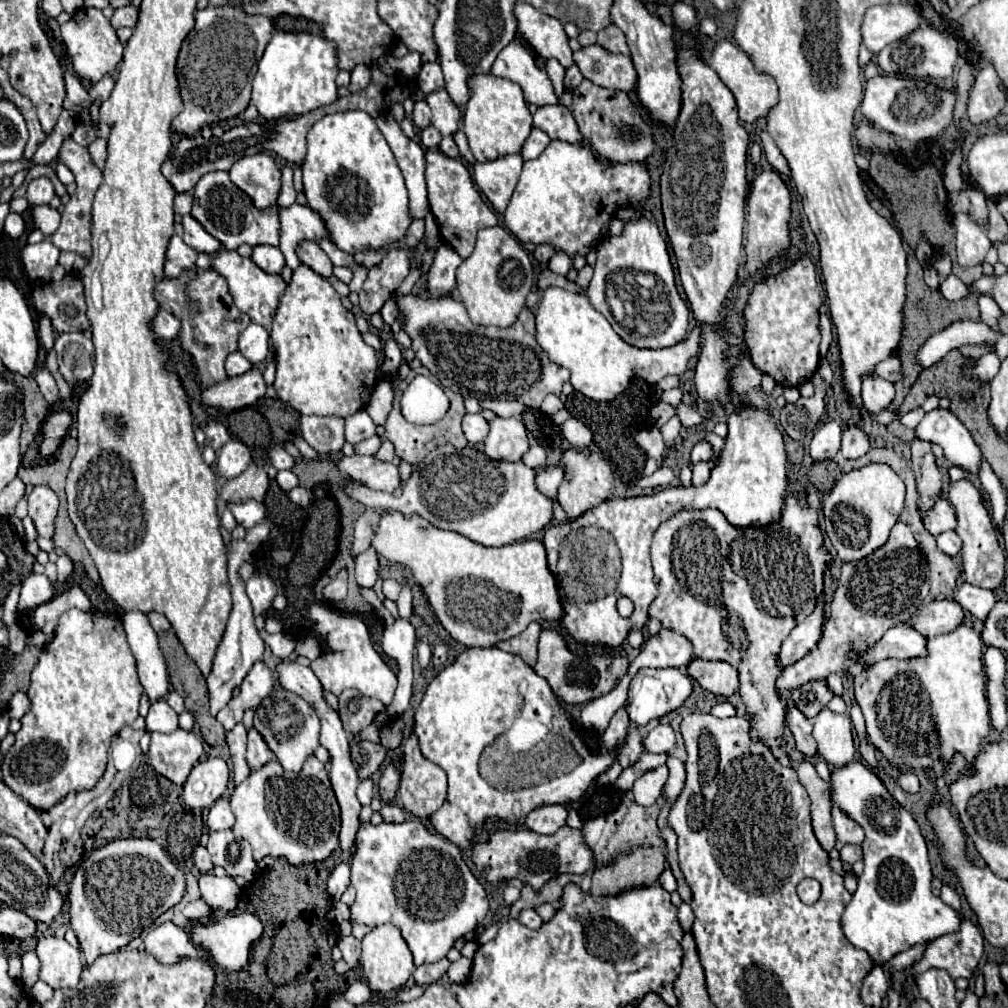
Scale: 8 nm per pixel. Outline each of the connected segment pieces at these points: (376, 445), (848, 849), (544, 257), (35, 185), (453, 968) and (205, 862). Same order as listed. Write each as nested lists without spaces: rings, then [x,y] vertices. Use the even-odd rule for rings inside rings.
[[[375,434],[373,438],[359,442],[359,444],[355,446],[355,454],[359,454],[359,456],[373,456],[379,448],[381,448],[381,438]]]
[[[845,844],[841,850],[841,860],[847,864],[855,864],[857,860],[861,860],[861,846],[859,844]]]
[[[539,244],[539,246],[535,248],[535,252],[533,252],[533,258],[535,258],[537,262],[541,262],[541,264],[547,264],[553,254],[555,254],[553,246],[549,246],[549,244]]]
[[[45,176],[31,180],[31,182],[29,182],[29,188],[27,188],[27,194],[25,194],[25,198],[29,200],[31,206],[37,206],[37,204],[49,204],[53,196],[55,196],[53,184],[51,184],[51,180],[45,178]]]
[[[459,958],[457,962],[453,962],[447,970],[447,976],[451,982],[457,982],[457,984],[463,984],[471,974],[471,960],[469,958]]]
[[[198,845],[193,853],[194,865],[200,870],[201,873],[207,873],[214,868],[211,857],[202,845]]]

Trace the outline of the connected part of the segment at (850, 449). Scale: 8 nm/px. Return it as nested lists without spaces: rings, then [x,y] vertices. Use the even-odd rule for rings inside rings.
[[[847,428],[843,432],[843,442],[841,442],[841,454],[845,458],[861,458],[869,450],[869,438],[867,434],[859,428]]]

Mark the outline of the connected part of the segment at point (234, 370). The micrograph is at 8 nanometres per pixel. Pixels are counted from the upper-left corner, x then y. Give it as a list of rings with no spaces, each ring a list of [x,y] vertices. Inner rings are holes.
[[[233,352],[227,362],[225,362],[225,370],[229,376],[241,376],[245,374],[249,368],[253,368],[253,364],[241,354],[241,352]]]

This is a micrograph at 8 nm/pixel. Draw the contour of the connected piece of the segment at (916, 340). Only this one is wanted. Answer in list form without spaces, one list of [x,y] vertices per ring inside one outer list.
[[[905,242],[905,248],[909,252],[907,258],[907,266],[909,266],[909,274],[907,274],[907,302],[905,302],[905,326],[903,326],[903,340],[901,346],[897,350],[897,356],[903,362],[903,378],[895,384],[897,388],[897,398],[905,398],[907,392],[911,390],[911,386],[915,384],[917,376],[921,374],[921,364],[917,364],[917,348],[921,348],[921,344],[925,344],[925,340],[941,330],[945,330],[949,324],[957,322],[957,320],[979,320],[979,308],[977,308],[977,298],[975,296],[967,296],[961,302],[949,302],[943,298],[941,292],[931,290],[925,282],[923,282],[923,266],[921,262],[915,258],[915,252],[909,248],[909,244]]]

